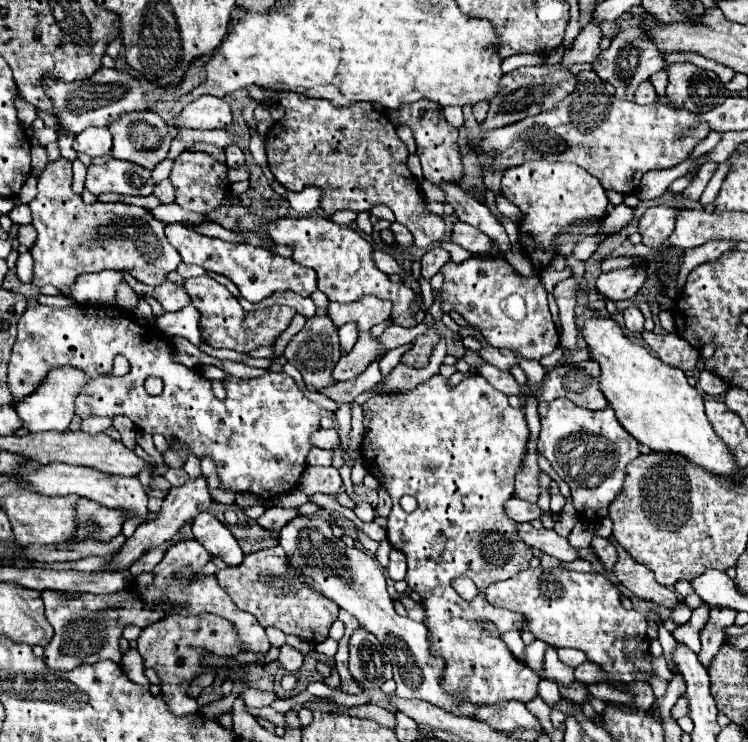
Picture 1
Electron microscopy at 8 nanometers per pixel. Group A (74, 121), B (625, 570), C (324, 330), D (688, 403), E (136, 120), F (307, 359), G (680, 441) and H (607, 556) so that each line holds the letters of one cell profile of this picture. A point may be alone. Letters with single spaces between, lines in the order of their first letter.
A
B
C F
D G
E
H

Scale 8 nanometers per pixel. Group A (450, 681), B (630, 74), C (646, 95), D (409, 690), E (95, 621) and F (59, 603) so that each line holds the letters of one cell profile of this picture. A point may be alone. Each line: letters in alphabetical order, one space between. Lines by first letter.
A
B
C
D
E F

